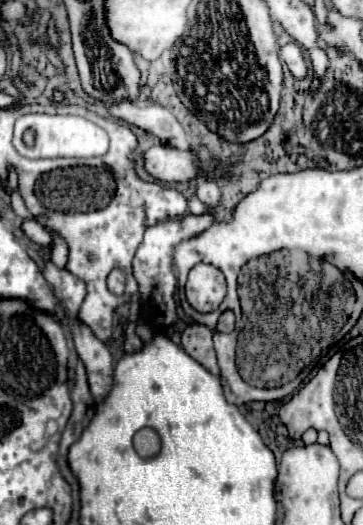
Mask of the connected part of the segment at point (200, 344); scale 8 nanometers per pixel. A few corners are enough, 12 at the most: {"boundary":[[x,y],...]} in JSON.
{"boundary":[[203,324],[187,326],[181,346],[213,376],[219,376],[213,332]]}

